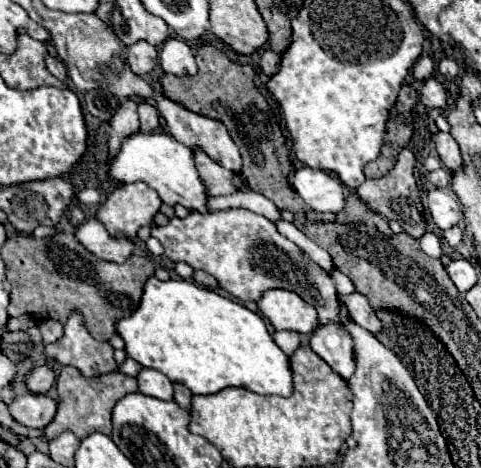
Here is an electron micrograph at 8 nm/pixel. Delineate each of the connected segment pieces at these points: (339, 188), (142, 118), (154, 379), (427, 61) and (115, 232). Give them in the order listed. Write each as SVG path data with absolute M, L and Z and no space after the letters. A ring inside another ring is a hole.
M303 166L293 176L295 192L315 210L315 212L341 212L345 206L343 182L323 170Z
M139 104L139 122L141 122L141 132L155 132L159 128L159 114L151 104Z
M143 368L137 376L137 382L139 382L141 394L147 394L159 400L173 400L173 382L165 374L151 368Z
M421 56L417 64L413 66L413 78L415 80L427 80L433 74L433 60L429 56Z
M145 182L121 184L99 206L97 218L105 224L111 236L137 238L141 226L151 226L163 200Z

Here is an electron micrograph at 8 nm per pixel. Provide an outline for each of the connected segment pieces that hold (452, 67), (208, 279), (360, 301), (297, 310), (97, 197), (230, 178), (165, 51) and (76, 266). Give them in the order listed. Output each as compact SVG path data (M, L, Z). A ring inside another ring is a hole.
M445 58L445 60L441 60L439 62L439 74L445 78L445 80L449 80L449 82L453 82L455 78L457 78L457 64L453 62L453 60L449 60L449 58Z
M195 270L193 278L195 278L199 284L203 284L203 286L207 286L207 288L211 288L211 290L217 290L217 288L219 288L219 282L217 282L211 274L207 274L207 272L203 272L203 270Z
M357 292L357 294L351 294L351 296L347 296L347 298L339 298L339 300L341 300L341 304L345 304L349 316L351 316L359 326L363 326L365 330L369 330L371 334L381 332L381 322L379 322L379 318L377 318L375 310L371 308L369 300L365 300L365 296L361 296L361 294Z
M267 290L257 302L257 308L275 330L311 334L319 326L315 308L289 290Z
M91 188L91 190L81 190L81 192L77 194L77 198L79 198L79 202L83 202L83 204L95 204L95 206L99 206L99 204L103 202L99 190L95 190L95 188Z
M195 150L195 166L207 186L209 196L221 196L221 194L233 194L235 188L235 174L231 170L221 168L217 162L213 162L203 150Z
M169 38L163 42L159 50L159 64L167 74L173 74L173 76L195 76L197 74L195 56L191 48L179 38Z
M59 232L51 238L37 240L33 236L17 234L13 238L7 238L7 242L1 248L1 256L7 266L7 280L13 284L11 290L11 304L9 304L9 316L21 316L25 312L33 314L37 320L55 318L59 322L67 320L67 314L75 308L83 312L85 324L95 340L109 340L115 334L115 320L129 316L139 306L139 298L143 292L143 284L147 278L153 276L155 268L153 264L143 256L131 256L125 264L113 264L107 260L101 260L93 256L71 232Z

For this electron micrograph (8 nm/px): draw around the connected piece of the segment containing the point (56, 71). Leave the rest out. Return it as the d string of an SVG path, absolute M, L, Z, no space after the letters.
M47 56L45 62L47 62L47 68L49 68L49 72L51 72L53 76L57 76L59 80L65 80L65 66L63 66L63 62L59 62L59 60L53 58L53 56Z

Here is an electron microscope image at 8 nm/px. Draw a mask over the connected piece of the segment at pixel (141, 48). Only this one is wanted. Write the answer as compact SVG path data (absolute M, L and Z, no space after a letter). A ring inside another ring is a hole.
M139 40L139 42L135 42L133 46L127 48L127 60L129 60L131 70L137 76L145 76L157 64L157 48L147 44L145 40Z

